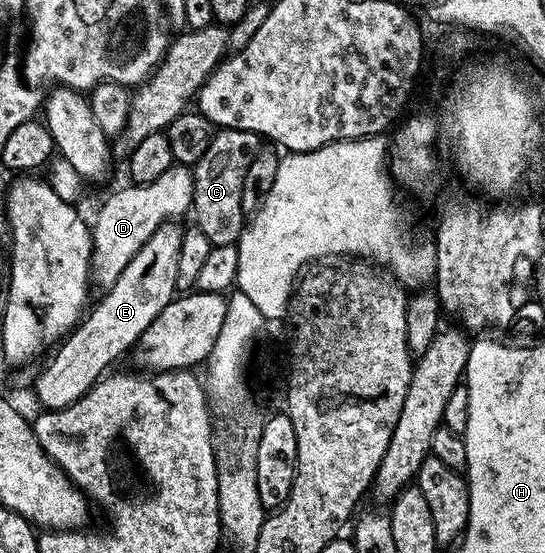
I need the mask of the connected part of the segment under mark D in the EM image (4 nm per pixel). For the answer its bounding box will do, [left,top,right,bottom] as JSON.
[90,166,192,286]

